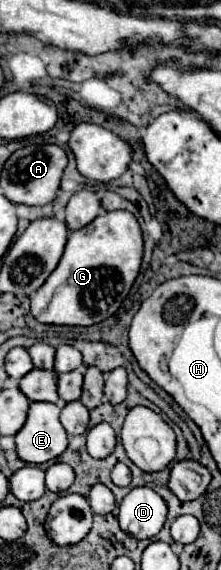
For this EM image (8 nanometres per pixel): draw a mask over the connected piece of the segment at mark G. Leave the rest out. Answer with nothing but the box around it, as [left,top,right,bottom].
[30,211,142,327]

